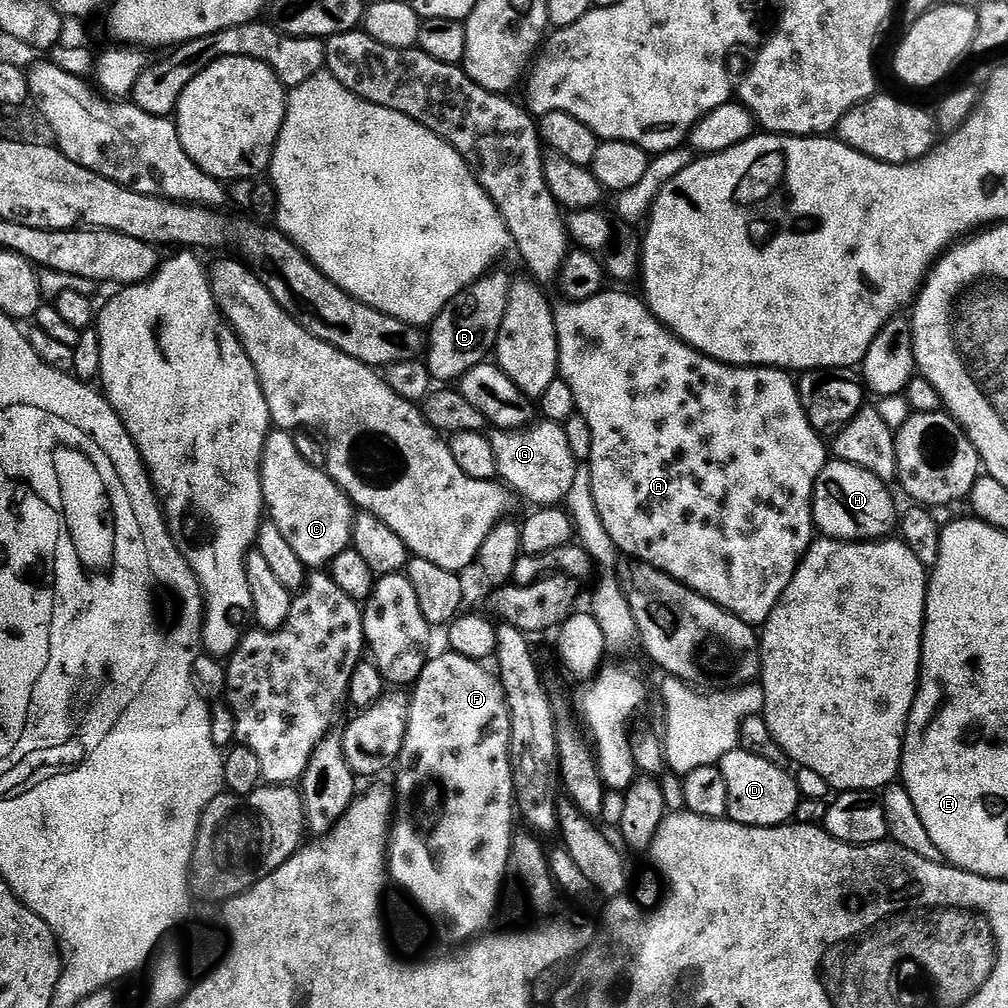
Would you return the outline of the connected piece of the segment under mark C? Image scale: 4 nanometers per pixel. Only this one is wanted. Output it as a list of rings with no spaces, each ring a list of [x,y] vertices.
[[[269,431],[268,441],[264,443],[264,459],[260,462],[260,481],[264,491],[264,508],[267,515],[282,530],[282,538],[290,542],[294,554],[302,558],[305,569],[320,570],[331,565],[332,560],[350,547],[352,542],[352,522],[354,505],[352,499],[340,489],[323,467],[315,468],[306,457],[300,453],[291,431]]]

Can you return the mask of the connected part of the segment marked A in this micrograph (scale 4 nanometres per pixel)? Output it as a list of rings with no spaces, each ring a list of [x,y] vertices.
[[[601,290],[597,296],[591,296],[588,300],[564,302],[561,305],[561,308],[555,309],[560,347],[558,376],[574,393],[578,415],[589,423],[590,434],[593,435],[590,465],[594,503],[618,552],[625,557],[633,556],[633,561],[662,570],[667,576],[674,577],[679,584],[694,589],[699,596],[705,596],[718,607],[734,613],[742,622],[753,626],[764,625],[774,606],[782,598],[786,586],[790,586],[800,559],[814,539],[812,495],[816,489],[818,474],[830,460],[825,441],[814,430],[814,426],[810,426],[806,410],[802,410],[797,381],[787,371],[779,368],[724,364],[721,360],[703,356],[697,348],[692,348],[673,332],[669,332],[639,295]]]

